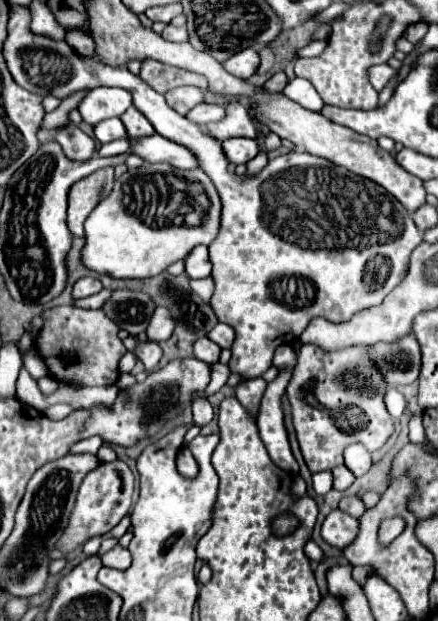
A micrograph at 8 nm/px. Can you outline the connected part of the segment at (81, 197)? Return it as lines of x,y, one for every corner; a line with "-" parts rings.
113,166
101,168
71,186
67,226
73,236
79,236
79,238
85,236
83,232
85,218
93,212
93,206
97,206
97,202
101,202
101,198
105,198
105,194
113,190
113,182
115,182
113,170
115,170

